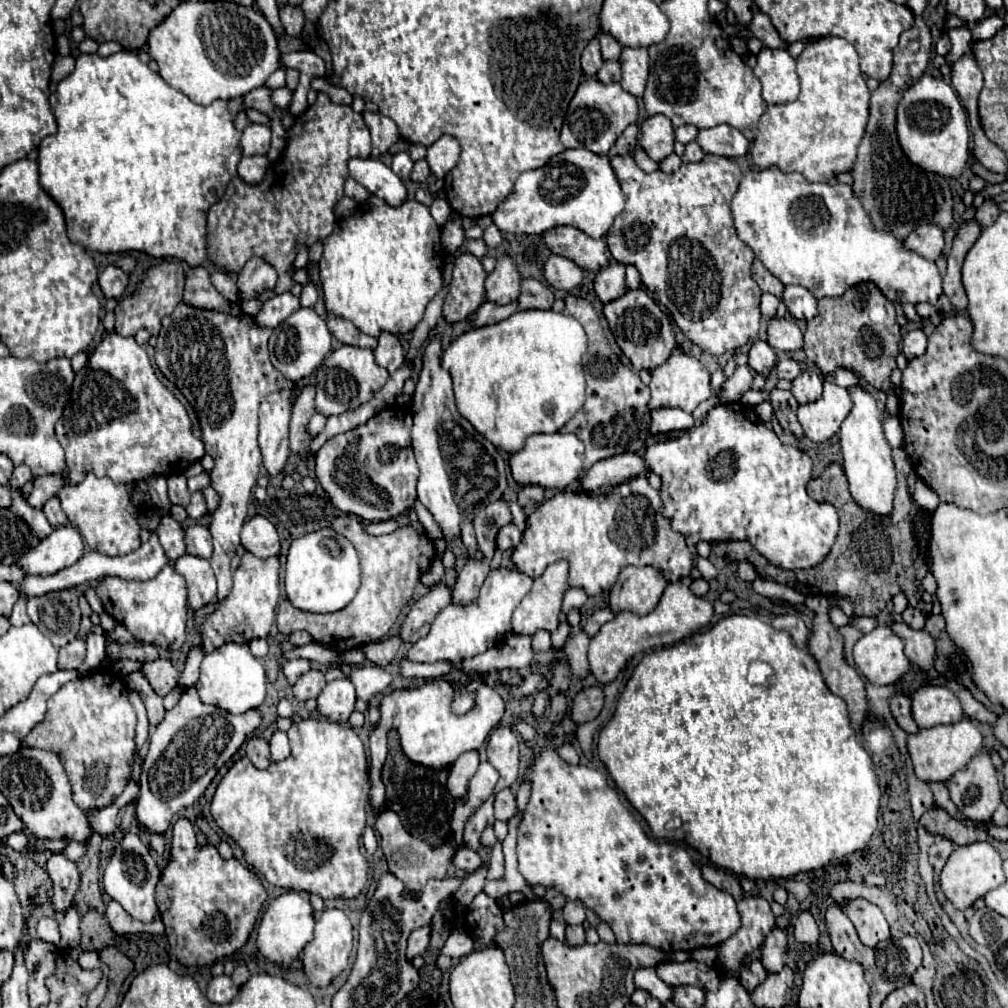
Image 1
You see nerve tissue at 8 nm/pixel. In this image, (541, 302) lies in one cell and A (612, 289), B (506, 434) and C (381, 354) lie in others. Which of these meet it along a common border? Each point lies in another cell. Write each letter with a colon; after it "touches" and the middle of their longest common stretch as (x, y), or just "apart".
A: apart
B: touches (535, 309)
C: apart

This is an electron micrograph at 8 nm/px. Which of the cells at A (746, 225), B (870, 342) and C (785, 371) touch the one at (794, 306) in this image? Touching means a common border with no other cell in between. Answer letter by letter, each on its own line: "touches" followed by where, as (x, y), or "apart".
A: touches (804, 288)
B: touches (817, 311)
C: apart

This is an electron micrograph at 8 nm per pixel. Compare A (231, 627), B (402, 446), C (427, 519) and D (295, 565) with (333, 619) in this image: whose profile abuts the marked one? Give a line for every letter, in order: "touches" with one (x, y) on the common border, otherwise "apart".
A: touches (275, 613)
B: touches (355, 515)
C: touches (428, 536)
D: touches (359, 579)

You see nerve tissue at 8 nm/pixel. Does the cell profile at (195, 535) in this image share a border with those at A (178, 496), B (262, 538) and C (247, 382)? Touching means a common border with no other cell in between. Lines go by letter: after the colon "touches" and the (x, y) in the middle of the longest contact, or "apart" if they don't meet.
A: apart
B: apart
C: touches (211, 541)

